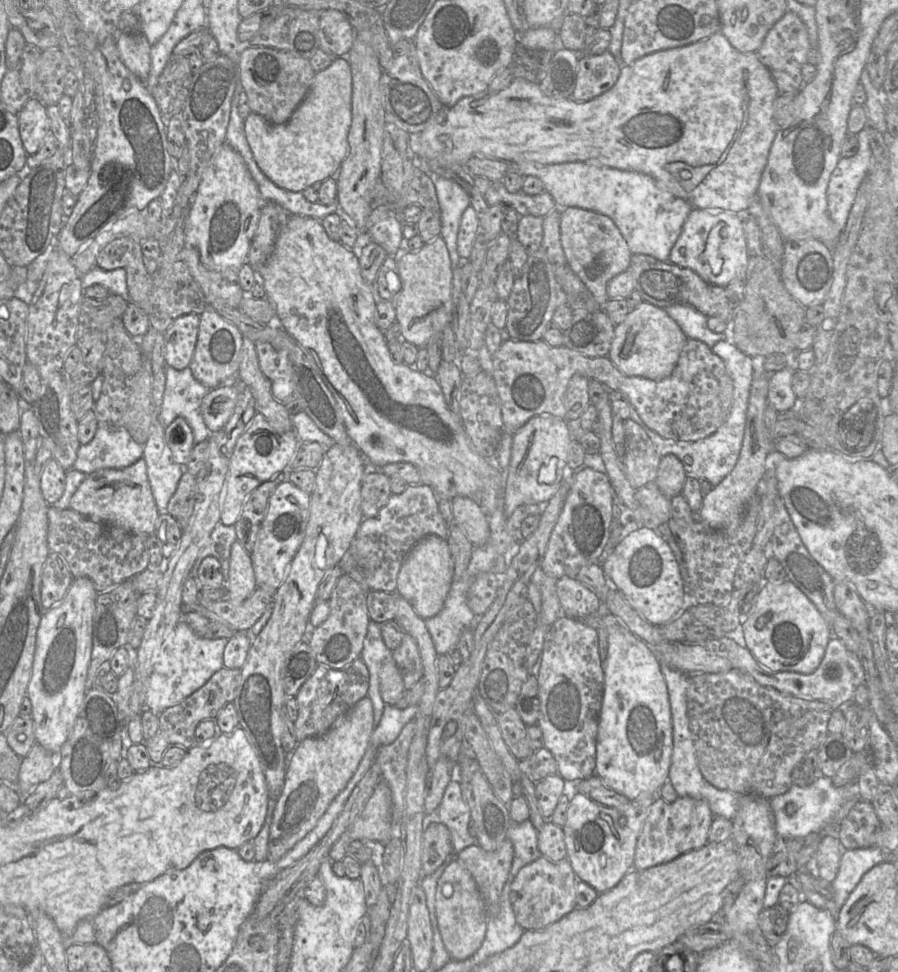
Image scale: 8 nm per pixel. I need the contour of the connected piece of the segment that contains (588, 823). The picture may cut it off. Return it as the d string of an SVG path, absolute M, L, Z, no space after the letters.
M577 792L569 803L563 826L567 860L577 880L589 884L600 894L614 888L628 871L634 869L636 843L648 809L640 807L635 800L621 807L608 807Z

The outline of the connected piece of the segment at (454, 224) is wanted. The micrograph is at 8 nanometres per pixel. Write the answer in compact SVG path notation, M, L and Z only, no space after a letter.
M418 157L416 164L435 185L440 206L441 237L446 242L453 270L463 266L467 259L462 259L458 254L457 238L462 215L467 207L471 206L470 196L454 180L445 179L429 170L427 162Z

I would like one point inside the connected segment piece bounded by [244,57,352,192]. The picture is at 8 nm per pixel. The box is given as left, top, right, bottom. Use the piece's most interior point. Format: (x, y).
(310, 147)

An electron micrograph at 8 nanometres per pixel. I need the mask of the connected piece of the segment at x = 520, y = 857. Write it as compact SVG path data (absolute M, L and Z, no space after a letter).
M530 820L522 823L513 823L508 830L507 839L512 842L514 857L510 869L510 875L514 878L518 872L541 857L538 850L538 831Z

